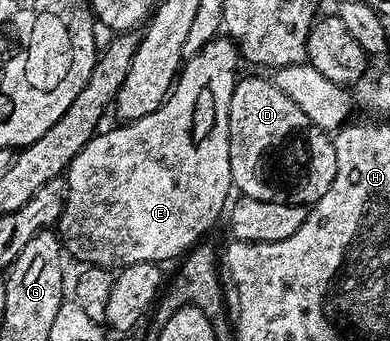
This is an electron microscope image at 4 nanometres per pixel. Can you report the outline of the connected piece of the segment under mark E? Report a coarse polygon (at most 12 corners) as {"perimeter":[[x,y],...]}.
{"perimeter":[[203,46],[153,113],[67,168],[88,264],[162,264],[232,190],[241,52]]}

